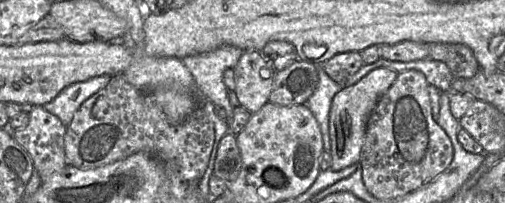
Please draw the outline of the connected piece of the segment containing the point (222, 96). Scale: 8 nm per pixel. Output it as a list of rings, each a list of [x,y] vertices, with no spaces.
[[[223,45],[212,51],[186,56],[182,59],[184,65],[191,72],[198,87],[199,93],[203,99],[208,99],[213,102],[215,106],[222,107],[226,110],[225,120],[229,127],[229,131],[233,117],[233,107],[228,97],[228,89],[223,81],[223,74],[226,69],[234,69],[243,52],[244,51],[238,47],[232,45]]]

